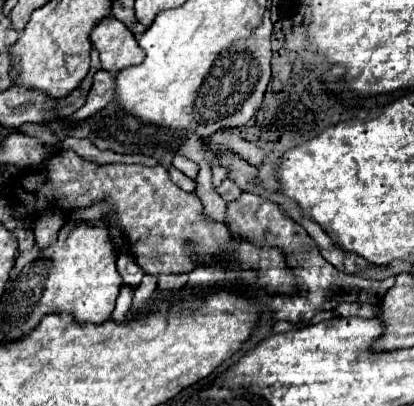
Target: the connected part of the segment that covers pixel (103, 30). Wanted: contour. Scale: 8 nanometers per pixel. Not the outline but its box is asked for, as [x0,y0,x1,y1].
[90,18,144,74]

